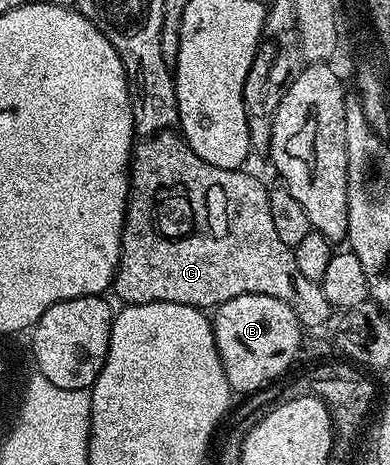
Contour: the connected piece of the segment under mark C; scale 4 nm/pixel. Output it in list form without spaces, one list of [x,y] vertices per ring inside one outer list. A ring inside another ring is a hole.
[[[172,130],[161,132],[160,135],[151,135],[142,138],[134,146],[131,162],[129,165],[129,208],[125,211],[125,228],[121,234],[121,263],[117,266],[117,274],[113,276],[112,294],[117,294],[122,304],[136,305],[139,303],[178,303],[188,307],[200,307],[202,309],[216,309],[222,303],[231,301],[240,295],[266,295],[275,297],[287,305],[297,314],[298,321],[301,322],[302,328],[321,327],[329,319],[331,305],[323,293],[320,285],[312,283],[303,273],[299,273],[299,265],[295,265],[293,248],[283,245],[279,233],[275,229],[274,223],[271,222],[271,201],[269,200],[269,187],[261,184],[253,175],[248,175],[248,170],[239,171],[219,171],[207,167],[205,162],[196,155],[185,143],[180,134]],[[173,211],[181,218],[181,227],[173,227]],[[225,215],[225,231],[217,224],[217,219]]]

